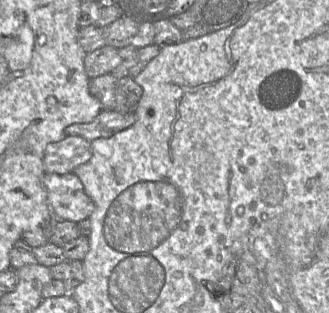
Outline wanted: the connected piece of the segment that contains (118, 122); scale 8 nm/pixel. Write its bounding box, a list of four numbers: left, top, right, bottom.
[65,110,136,142]

